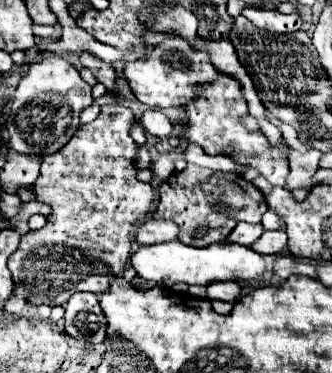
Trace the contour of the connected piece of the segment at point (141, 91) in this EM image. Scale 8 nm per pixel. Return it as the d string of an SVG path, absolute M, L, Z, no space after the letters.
M174 37L174 39L166 39L164 43L160 43L152 51L146 63L136 61L124 67L124 75L138 101L142 101L144 105L152 109L164 109L164 107L184 105L184 99L192 99L192 95L196 95L194 85L204 83L208 79L216 79L218 71L210 63L208 53L190 47L182 37Z

